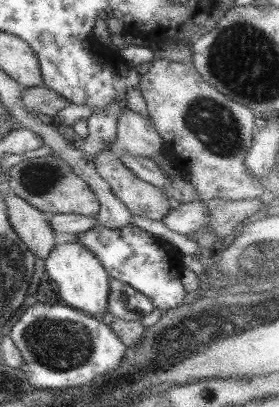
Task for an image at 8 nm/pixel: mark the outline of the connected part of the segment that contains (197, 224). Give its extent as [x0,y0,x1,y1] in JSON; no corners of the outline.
[161,201,211,236]

